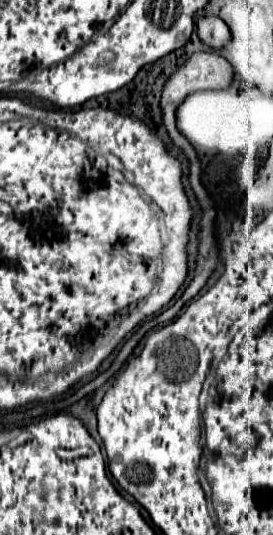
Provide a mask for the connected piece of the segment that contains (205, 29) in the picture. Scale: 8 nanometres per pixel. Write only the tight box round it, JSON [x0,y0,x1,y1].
[197,16,231,50]

